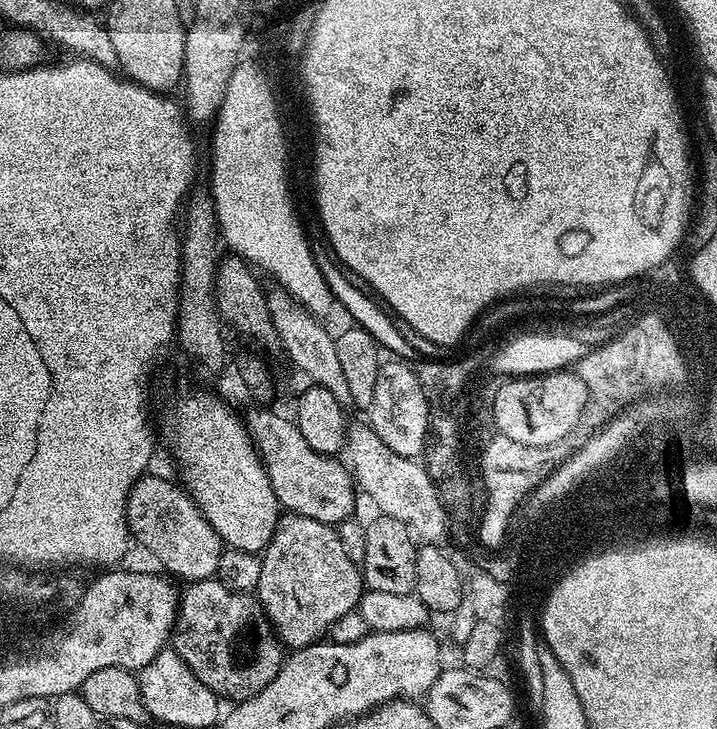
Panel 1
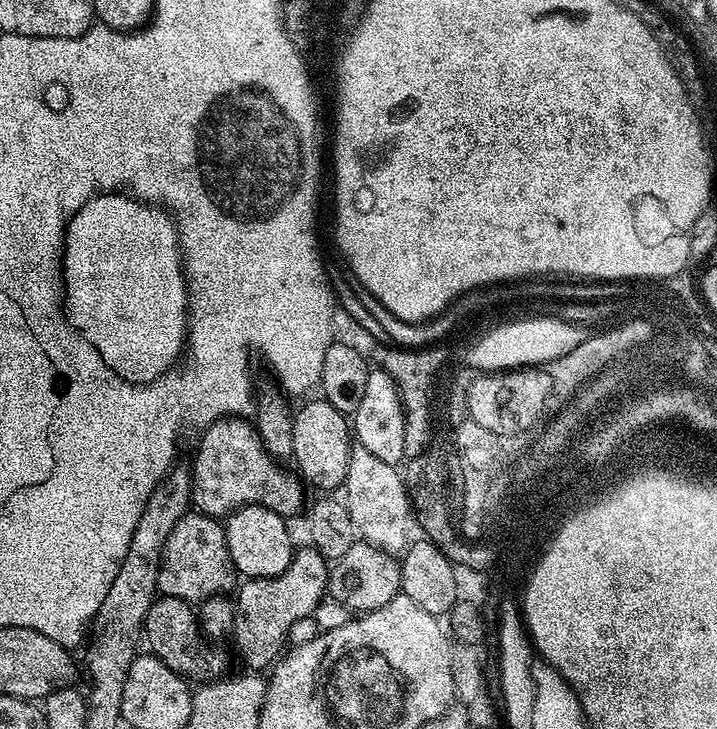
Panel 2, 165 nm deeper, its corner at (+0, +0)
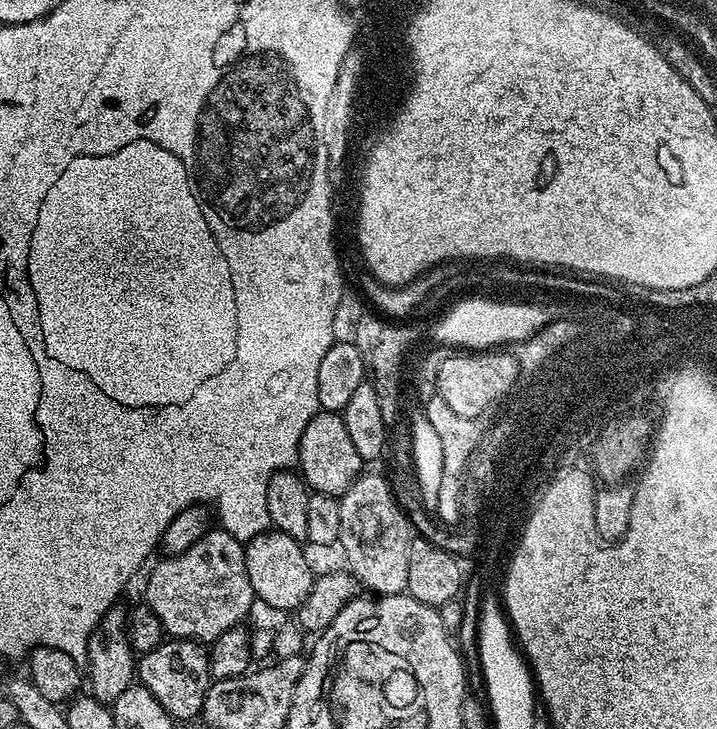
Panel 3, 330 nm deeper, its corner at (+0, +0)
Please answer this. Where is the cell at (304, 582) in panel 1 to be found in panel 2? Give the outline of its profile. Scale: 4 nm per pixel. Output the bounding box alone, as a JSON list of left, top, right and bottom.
[231,546,330,670]

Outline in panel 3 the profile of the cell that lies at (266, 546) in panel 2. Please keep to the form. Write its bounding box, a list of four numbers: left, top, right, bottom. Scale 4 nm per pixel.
[246,530,314,613]

